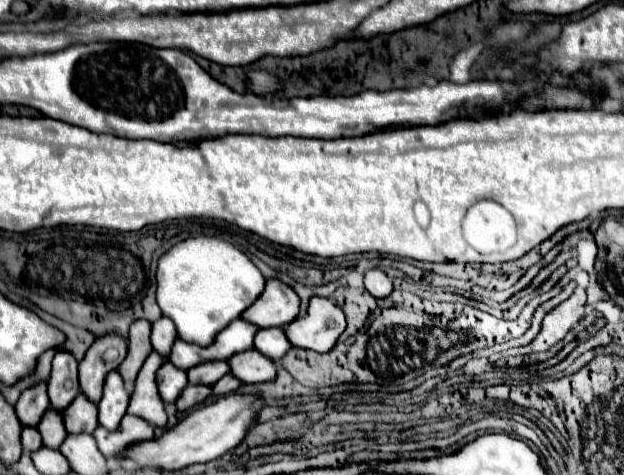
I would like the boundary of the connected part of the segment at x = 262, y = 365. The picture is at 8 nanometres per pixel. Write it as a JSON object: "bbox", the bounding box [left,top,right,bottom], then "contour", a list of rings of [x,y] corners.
{"bbox":[228,349,276,383],"contour":[[[256,349],[236,353],[228,361],[234,377],[244,383],[268,383],[276,379],[276,363]]]}

